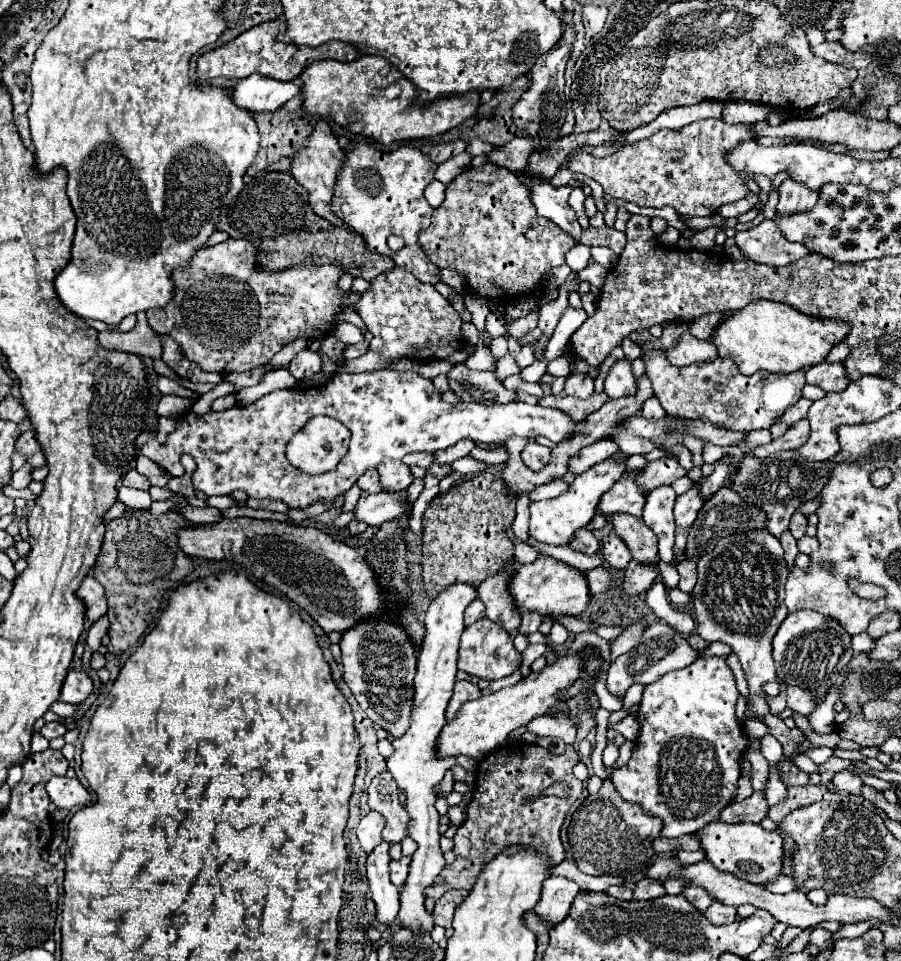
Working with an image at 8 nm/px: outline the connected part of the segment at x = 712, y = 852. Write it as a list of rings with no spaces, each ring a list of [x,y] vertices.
[[[714,820],[706,828],[698,830],[698,838],[706,852],[706,858],[718,870],[730,872],[752,884],[768,884],[782,876],[784,838],[776,830],[768,832],[760,824],[724,824]]]

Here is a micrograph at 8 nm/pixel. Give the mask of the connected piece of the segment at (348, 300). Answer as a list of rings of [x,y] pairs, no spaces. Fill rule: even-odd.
[[[226,240],[222,244],[216,244],[216,246],[206,246],[202,250],[196,252],[192,264],[188,268],[176,268],[174,270],[174,286],[176,286],[176,300],[172,300],[166,308],[154,308],[150,312],[146,312],[148,316],[148,324],[158,332],[158,334],[166,334],[170,336],[172,340],[176,340],[182,348],[182,354],[186,360],[198,364],[202,370],[206,372],[246,372],[246,370],[252,370],[256,366],[262,366],[266,364],[276,352],[280,352],[286,344],[294,342],[296,338],[306,338],[306,340],[318,340],[318,338],[326,338],[332,334],[334,330],[334,322],[336,322],[336,316],[344,310],[344,308],[352,308],[352,310],[358,310],[358,302],[362,298],[360,292],[352,292],[352,290],[346,290],[342,292],[338,288],[338,280],[342,276],[342,266],[338,262],[330,262],[330,264],[320,264],[320,266],[314,266],[314,264],[294,264],[290,268],[284,268],[280,272],[270,272],[270,270],[264,270],[260,264],[258,264],[258,248],[254,244],[250,244],[250,240]]]

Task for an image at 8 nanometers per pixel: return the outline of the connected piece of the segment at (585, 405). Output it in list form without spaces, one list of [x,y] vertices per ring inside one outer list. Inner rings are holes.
[[[604,392],[602,394],[594,394],[594,396],[586,398],[586,400],[572,398],[572,396],[562,396],[562,394],[558,394],[558,396],[550,394],[550,396],[544,396],[544,398],[538,400],[540,406],[552,406],[556,410],[562,410],[564,414],[570,416],[572,422],[584,420],[588,414],[598,410],[604,402],[606,402],[606,394]]]

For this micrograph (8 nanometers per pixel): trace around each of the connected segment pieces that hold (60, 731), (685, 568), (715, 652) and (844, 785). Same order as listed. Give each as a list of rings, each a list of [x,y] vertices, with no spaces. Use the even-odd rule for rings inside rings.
[[[48,722],[48,724],[44,724],[44,728],[40,730],[40,734],[46,736],[48,740],[52,740],[52,738],[56,738],[56,736],[64,736],[64,732],[66,732],[66,726],[60,724],[60,722]]]
[[[686,558],[682,562],[676,564],[678,574],[680,574],[680,584],[678,588],[682,588],[684,592],[692,592],[694,584],[696,584],[696,566],[698,566],[698,558]]]
[[[714,642],[708,645],[708,647],[701,654],[702,657],[712,656],[728,656],[732,653],[732,649],[722,642]]]
[[[848,770],[836,772],[834,778],[832,778],[832,782],[836,784],[838,790],[848,792],[848,794],[860,794],[860,790],[862,790],[862,786],[864,786],[864,782],[862,782],[856,774],[852,774],[852,772],[848,772]]]

